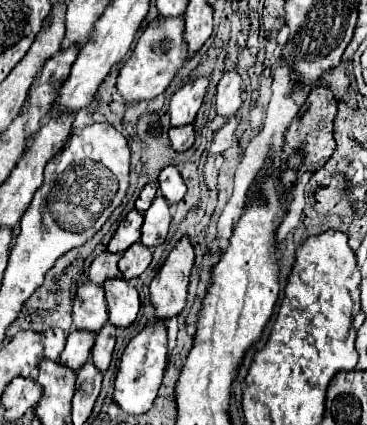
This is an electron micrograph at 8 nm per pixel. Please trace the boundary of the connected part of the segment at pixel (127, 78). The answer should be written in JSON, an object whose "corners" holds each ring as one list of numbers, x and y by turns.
{"corners":[[182,17,154,19,142,31,130,59,120,69,116,89,126,101,132,101,132,103,154,99,160,93,164,93,164,89,174,79,176,71,184,67,184,63,186,63,186,43,182,41]]}

